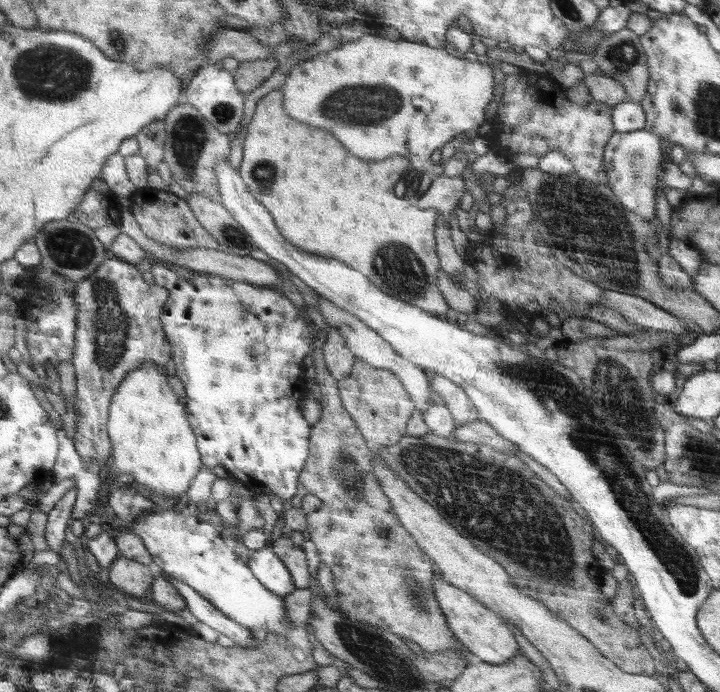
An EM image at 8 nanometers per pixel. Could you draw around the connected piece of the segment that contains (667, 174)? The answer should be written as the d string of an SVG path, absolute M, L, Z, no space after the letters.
M645 128L628 133L615 131L604 148L604 171L608 177L607 186L628 210L632 210L634 214L648 221L657 217L656 196L662 190L666 188L688 190L693 180L672 162L671 157L667 158L667 164L660 164L660 149L662 149L660 140L660 137Z

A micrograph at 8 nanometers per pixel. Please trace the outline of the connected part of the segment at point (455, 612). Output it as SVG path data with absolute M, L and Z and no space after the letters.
M438 576L432 586L434 586L436 598L442 606L444 617L447 618L448 626L474 660L488 664L502 664L520 654L514 634L508 630L506 621L502 620L498 614L494 614L492 610L488 610L479 599L474 598L465 590L460 590L460 587L452 586L452 583L443 580L442 576Z

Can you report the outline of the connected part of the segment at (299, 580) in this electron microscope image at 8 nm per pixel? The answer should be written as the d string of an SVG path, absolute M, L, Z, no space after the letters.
M283 530L279 531L272 539L272 546L273 551L286 564L296 589L309 588L310 574L308 574L308 568L306 568L306 556L304 556L302 548L292 543Z

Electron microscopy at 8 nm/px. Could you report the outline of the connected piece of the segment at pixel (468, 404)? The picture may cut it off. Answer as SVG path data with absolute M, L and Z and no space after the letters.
M430 372L429 375L431 388L442 396L456 424L463 425L480 418L473 402L459 384L452 382L442 374Z

